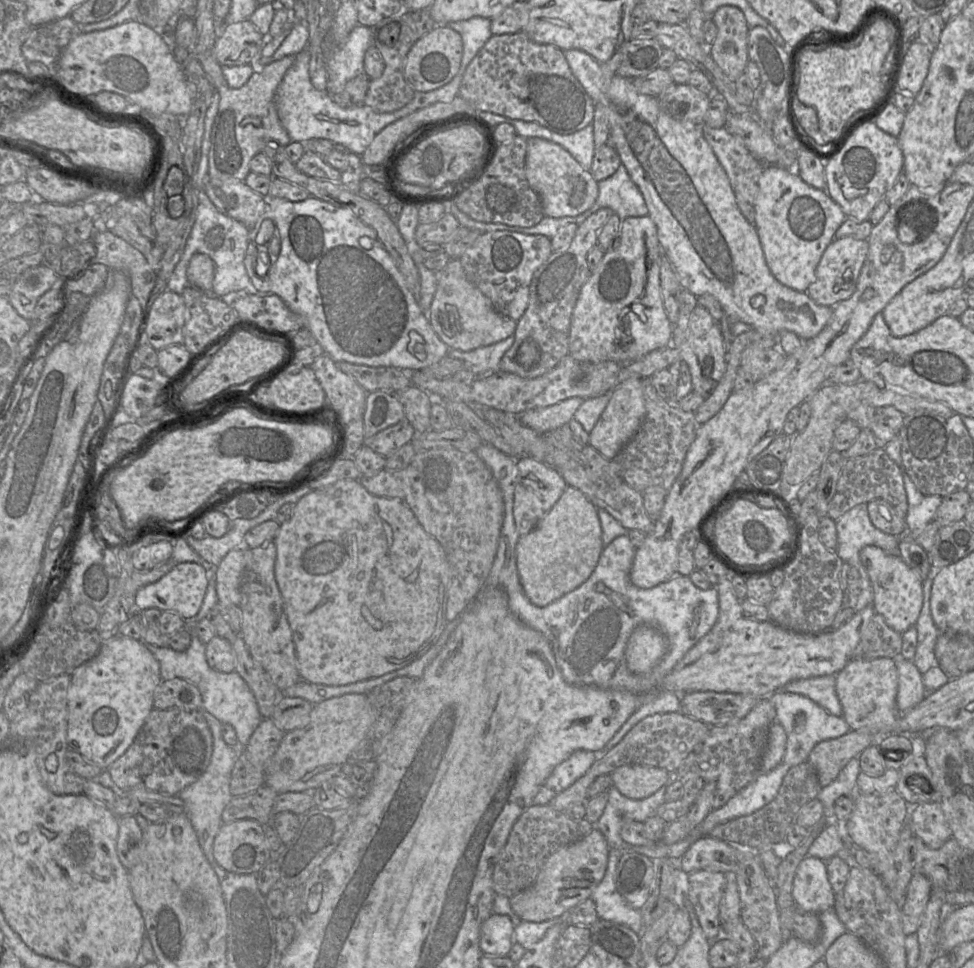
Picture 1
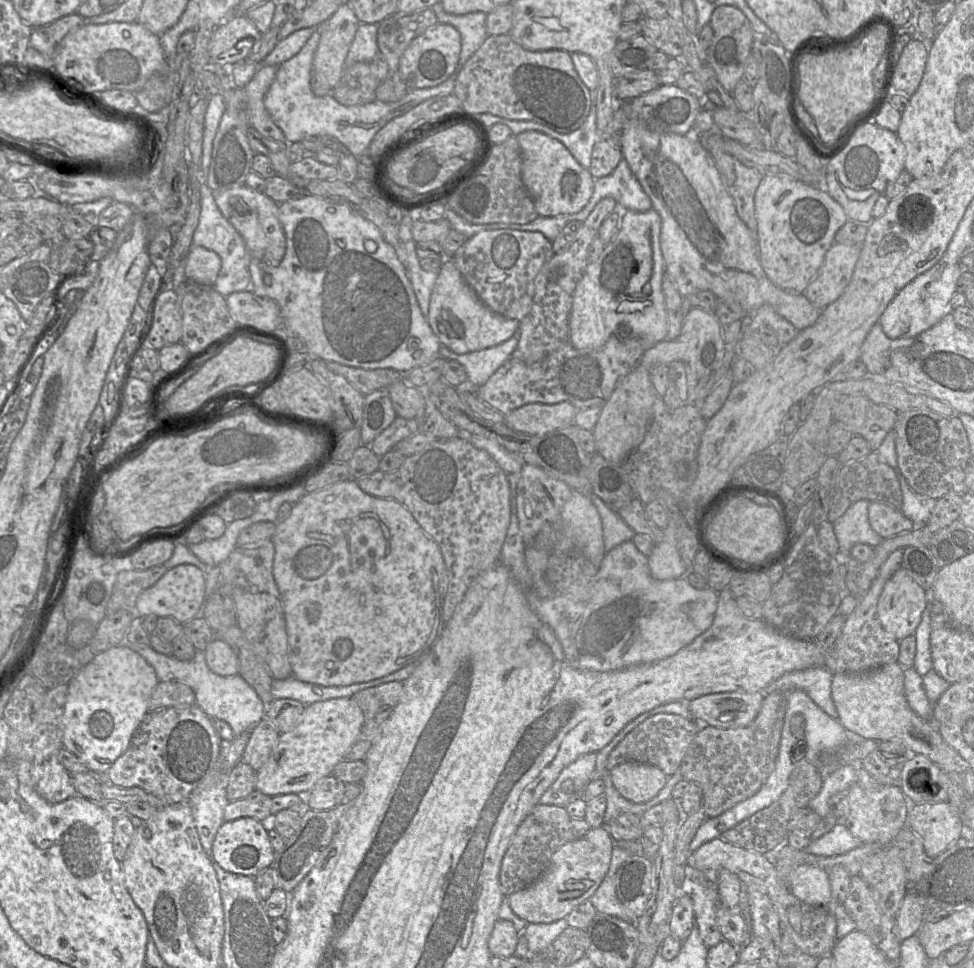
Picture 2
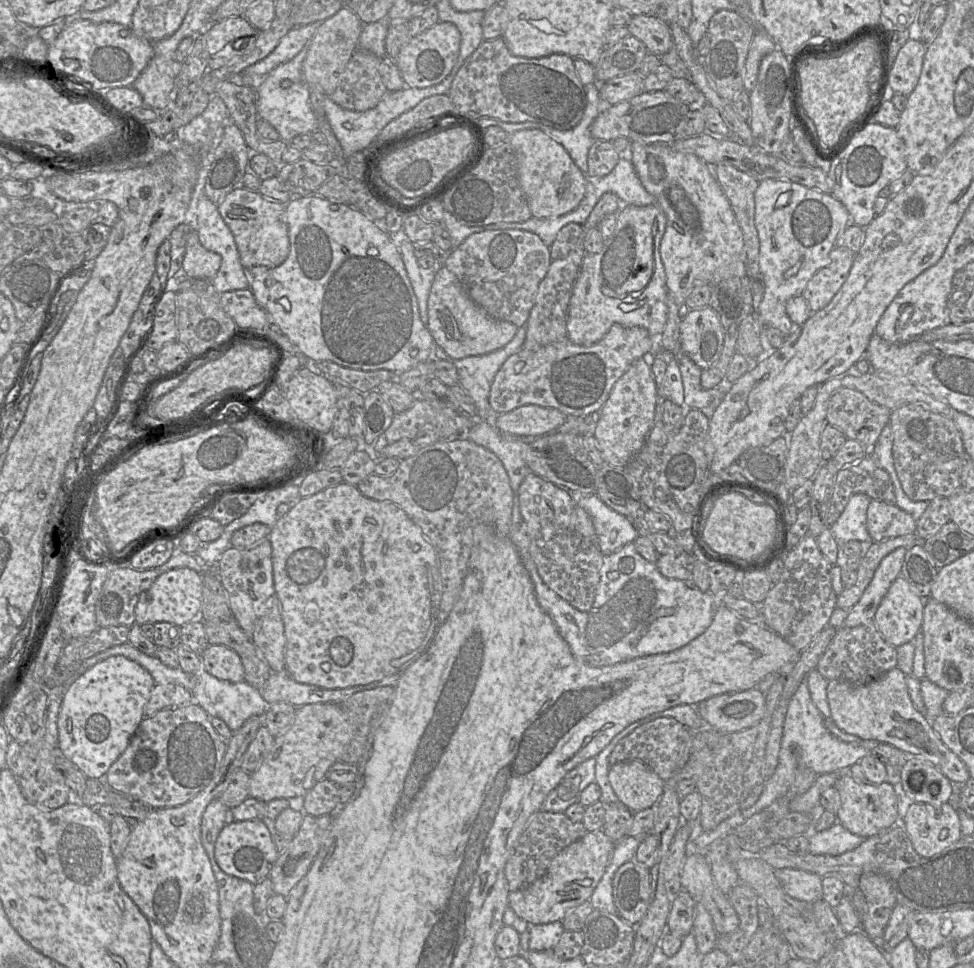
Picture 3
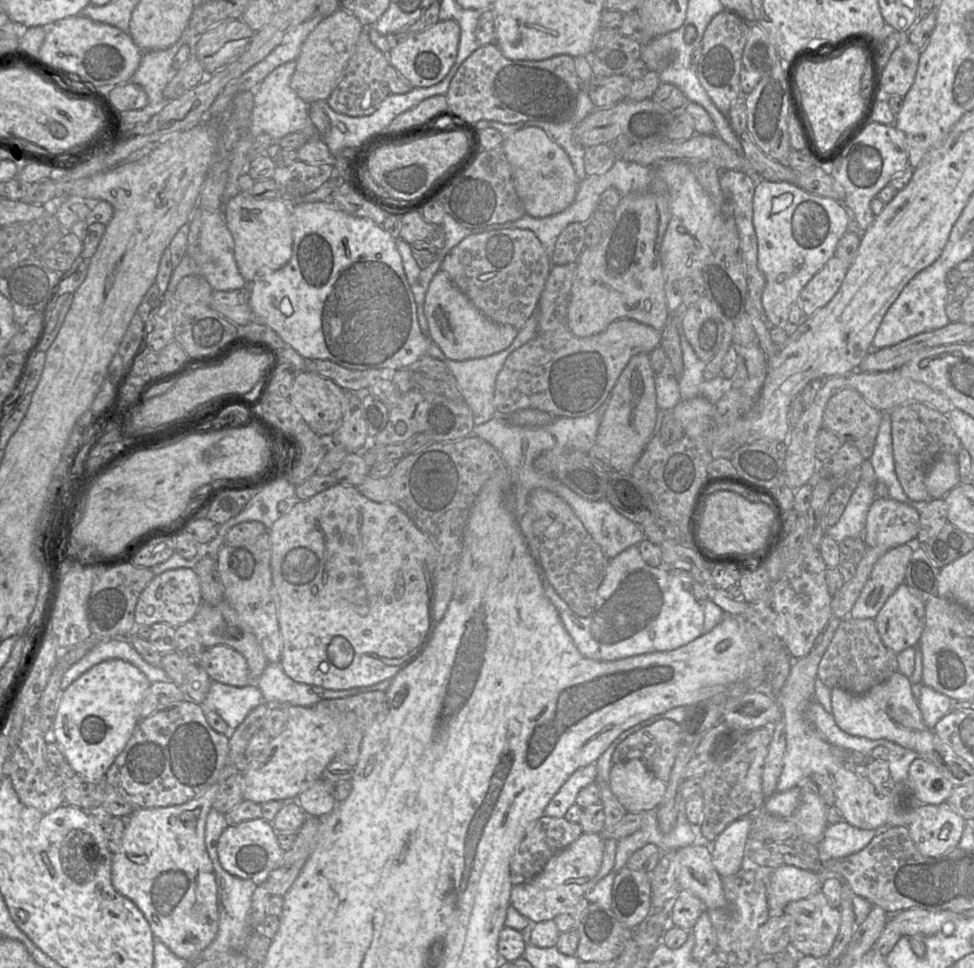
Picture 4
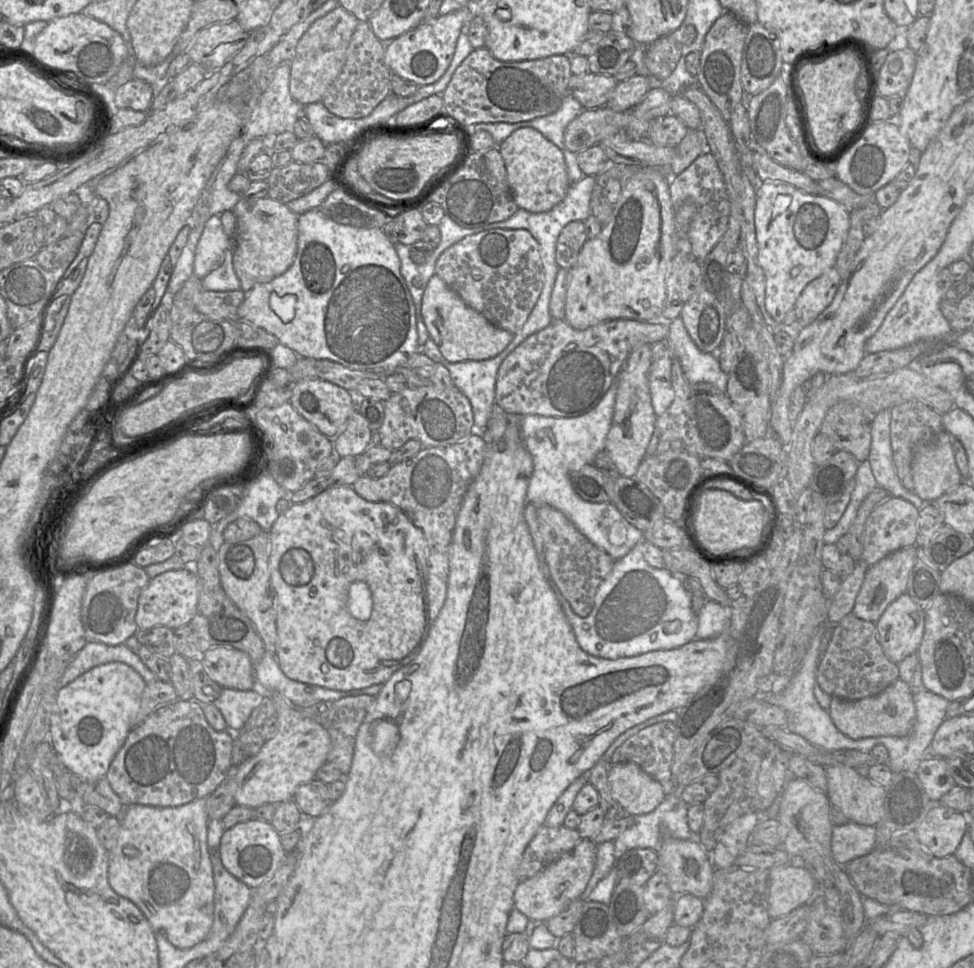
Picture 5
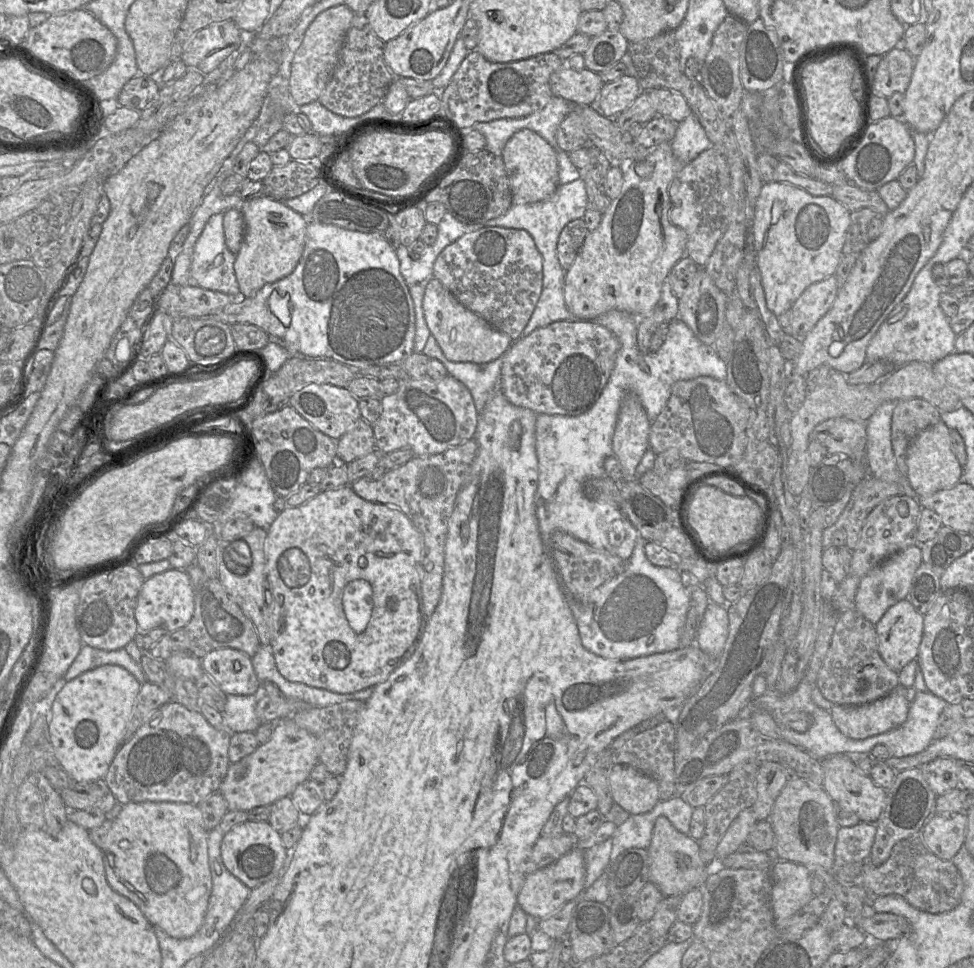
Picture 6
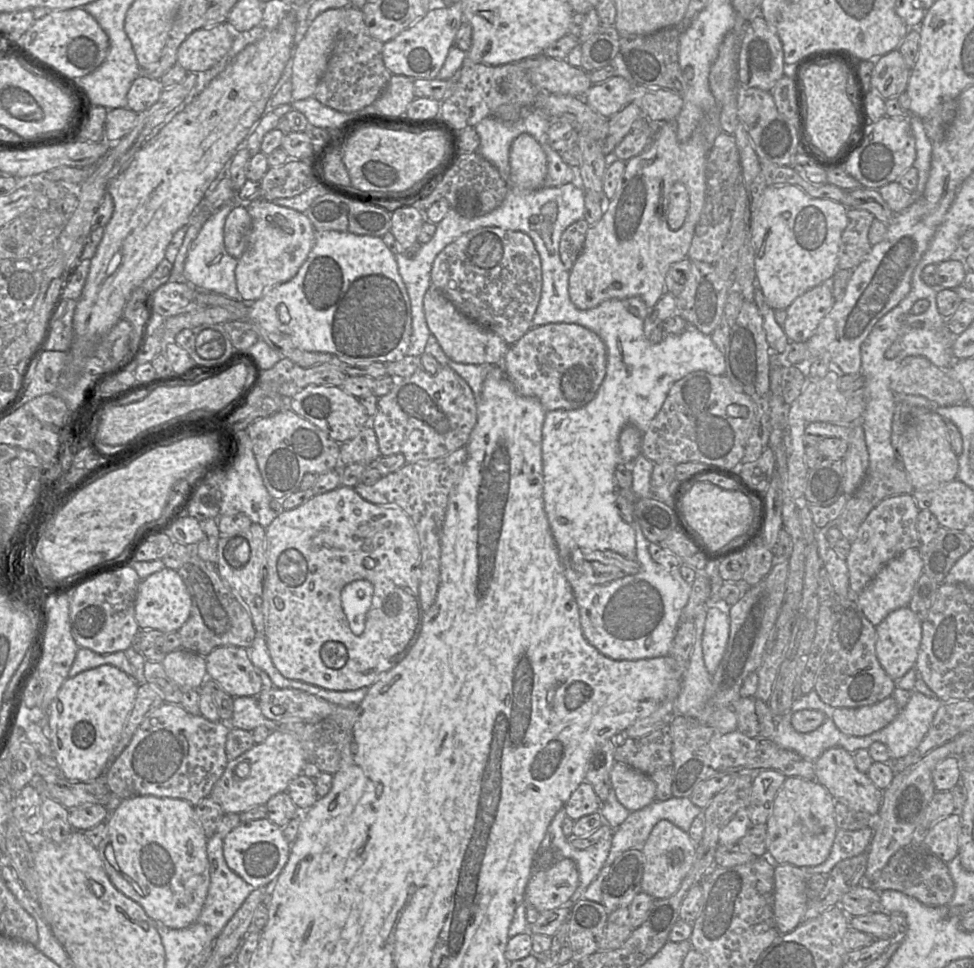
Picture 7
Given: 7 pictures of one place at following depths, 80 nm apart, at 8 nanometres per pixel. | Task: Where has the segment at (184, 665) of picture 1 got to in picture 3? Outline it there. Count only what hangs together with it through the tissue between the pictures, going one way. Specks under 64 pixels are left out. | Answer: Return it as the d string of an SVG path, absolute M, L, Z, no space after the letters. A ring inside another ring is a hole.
M126 642L110 647L81 663L81 670L87 670L96 663L114 655L125 656L144 667L152 676L155 684L180 684L189 690L194 701L199 704L210 717L222 719L232 732L236 732L252 716L263 716L269 704L262 697L261 691L245 680L237 683L221 680L206 671L204 666L195 673L189 674L180 667L171 668L164 665L156 656L149 656L131 643Z

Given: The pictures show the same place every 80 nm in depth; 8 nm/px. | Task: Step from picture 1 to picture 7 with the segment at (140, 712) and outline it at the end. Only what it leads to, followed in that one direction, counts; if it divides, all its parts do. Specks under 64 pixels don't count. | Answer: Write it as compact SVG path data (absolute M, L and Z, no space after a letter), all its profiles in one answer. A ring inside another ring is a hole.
M100 665L68 677L51 702L46 718L46 733L53 747L63 777L70 781L103 780L102 775L111 763L111 756L120 738L124 724L132 711L139 683L113 665Z

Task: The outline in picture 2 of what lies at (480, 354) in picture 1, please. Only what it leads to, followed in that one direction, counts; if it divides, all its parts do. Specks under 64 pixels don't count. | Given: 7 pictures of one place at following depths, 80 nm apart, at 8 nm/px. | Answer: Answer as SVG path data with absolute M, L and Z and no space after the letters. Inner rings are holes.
M519 329L505 342L484 350L466 354L456 354L446 346L441 345L439 355L445 360L460 363L468 375L468 386L478 388L500 368L517 347L520 339Z

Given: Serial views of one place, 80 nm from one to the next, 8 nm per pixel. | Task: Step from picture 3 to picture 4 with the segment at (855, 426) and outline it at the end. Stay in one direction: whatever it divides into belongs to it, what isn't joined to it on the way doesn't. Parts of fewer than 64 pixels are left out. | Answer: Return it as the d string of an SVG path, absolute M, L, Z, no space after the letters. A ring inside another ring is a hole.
M844 389L828 401L822 428L836 434L842 443L847 442L869 460L883 413L872 407L856 390Z

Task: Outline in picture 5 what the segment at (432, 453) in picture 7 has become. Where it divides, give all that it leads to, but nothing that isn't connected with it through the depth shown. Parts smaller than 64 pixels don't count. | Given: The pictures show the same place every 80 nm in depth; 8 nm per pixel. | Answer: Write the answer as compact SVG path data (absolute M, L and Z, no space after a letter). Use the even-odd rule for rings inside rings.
M434 385L410 388L406 387L399 393L393 393L384 402L384 421L382 426L372 433L371 445L386 448L393 452L411 439L418 440L422 448L446 447L460 442L472 435L474 424L472 406L468 398L457 387L438 390Z

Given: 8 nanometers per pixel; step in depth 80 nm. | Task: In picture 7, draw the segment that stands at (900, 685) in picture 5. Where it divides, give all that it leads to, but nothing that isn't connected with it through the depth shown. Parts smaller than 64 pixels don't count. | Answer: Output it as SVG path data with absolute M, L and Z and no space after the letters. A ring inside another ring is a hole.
M889 696L872 705L857 708L837 707L832 719L844 734L862 737L887 726L899 712L895 699Z

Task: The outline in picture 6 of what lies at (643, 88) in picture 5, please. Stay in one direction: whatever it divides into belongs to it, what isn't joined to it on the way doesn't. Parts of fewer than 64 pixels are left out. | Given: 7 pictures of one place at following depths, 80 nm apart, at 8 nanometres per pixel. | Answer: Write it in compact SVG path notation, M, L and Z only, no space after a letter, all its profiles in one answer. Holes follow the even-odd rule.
M623 75L619 79L604 83L596 105L597 111L607 118L615 118L639 96L642 89L634 76Z

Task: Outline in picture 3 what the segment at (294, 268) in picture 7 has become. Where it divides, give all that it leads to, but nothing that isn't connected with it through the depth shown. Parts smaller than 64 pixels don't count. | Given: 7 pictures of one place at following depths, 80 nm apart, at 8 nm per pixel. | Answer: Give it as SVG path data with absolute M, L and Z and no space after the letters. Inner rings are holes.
M244 187L228 193L218 205L221 217L234 236L240 262L246 270L255 266L274 268L288 257L290 242L285 206L286 204L265 198L258 191L250 191Z

